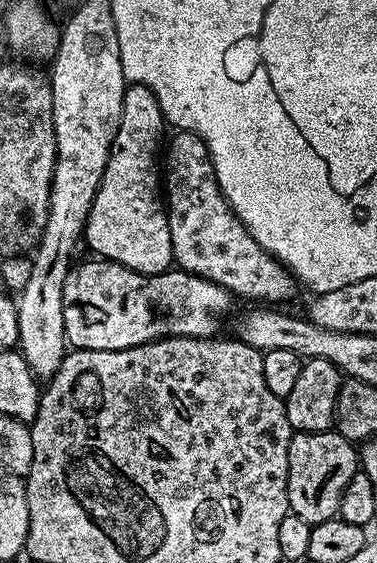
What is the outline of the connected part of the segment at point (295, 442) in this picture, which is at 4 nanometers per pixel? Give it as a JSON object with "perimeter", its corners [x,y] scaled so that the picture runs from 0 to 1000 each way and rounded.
{"perimeter":[[[894,762],[873,766],[780,766],[764,790],[764,890],[769,908],[825,933],[889,920],[902,901],[902,883],[923,869],[923,854],[955,833],[955,808],[942,789],[918,782]]]}

